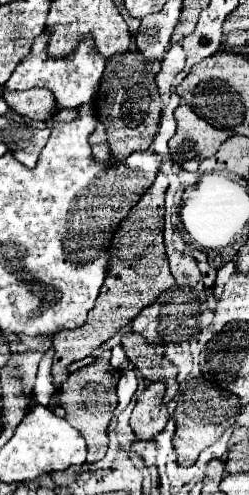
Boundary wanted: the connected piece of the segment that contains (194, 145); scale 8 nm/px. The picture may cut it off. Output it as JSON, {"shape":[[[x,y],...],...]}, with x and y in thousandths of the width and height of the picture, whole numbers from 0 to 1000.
{"shape":[[[751,212],[703,220],[711,269],[679,285],[695,325],[743,345],[791,345],[799,329],[871,309],[888,289],[912,285],[912,265],[847,257],[823,240],[783,232]]]}

